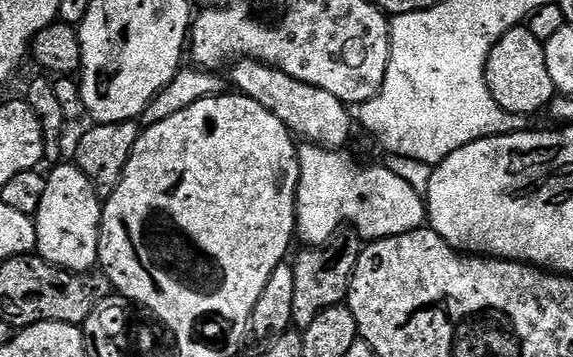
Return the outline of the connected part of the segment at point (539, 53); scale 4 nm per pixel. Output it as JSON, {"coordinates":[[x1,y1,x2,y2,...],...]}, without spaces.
{"coordinates":[[529,27,508,30,490,52,486,63,486,85,495,102,511,116,530,118,533,112,540,111,556,96,552,74,548,74,545,43,532,38]]}

